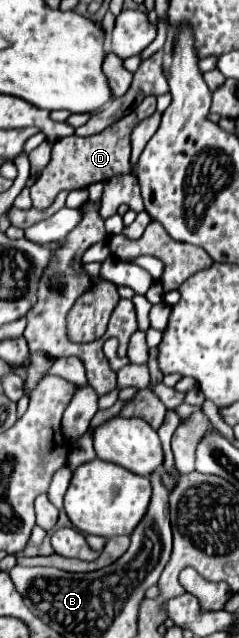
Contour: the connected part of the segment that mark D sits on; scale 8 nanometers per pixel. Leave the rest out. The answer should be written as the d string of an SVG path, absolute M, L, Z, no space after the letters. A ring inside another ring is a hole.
M146 97L130 115L116 121L116 125L106 127L102 133L96 133L92 137L70 135L70 137L58 139L52 147L52 159L50 159L48 167L44 169L42 177L36 179L36 183L30 187L34 207L38 211L48 209L62 189L68 189L68 191L82 189L92 183L112 179L114 175L130 175L132 173L132 163L130 163L132 129L140 121L150 117L154 111L156 111L156 97Z

